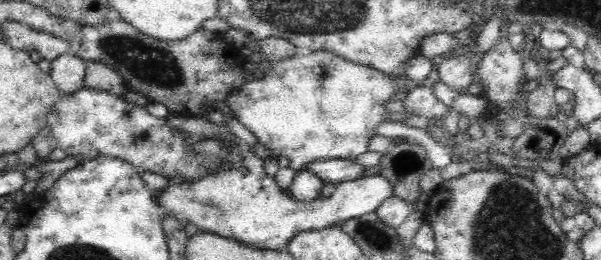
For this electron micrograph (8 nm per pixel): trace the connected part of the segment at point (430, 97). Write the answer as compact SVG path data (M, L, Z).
M423 85L412 90L406 88L406 98L402 102L404 106L402 112L410 112L410 114L425 116L429 119L445 120L448 116L448 105L442 103L431 88Z

